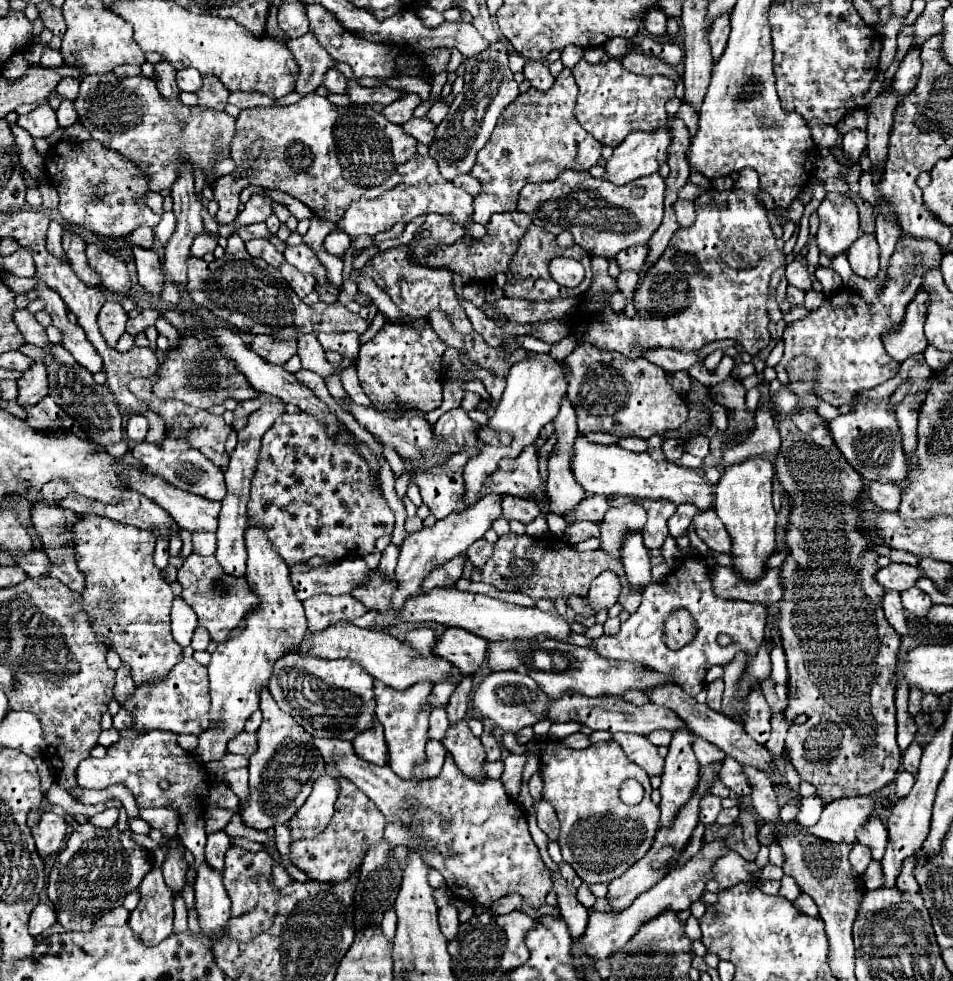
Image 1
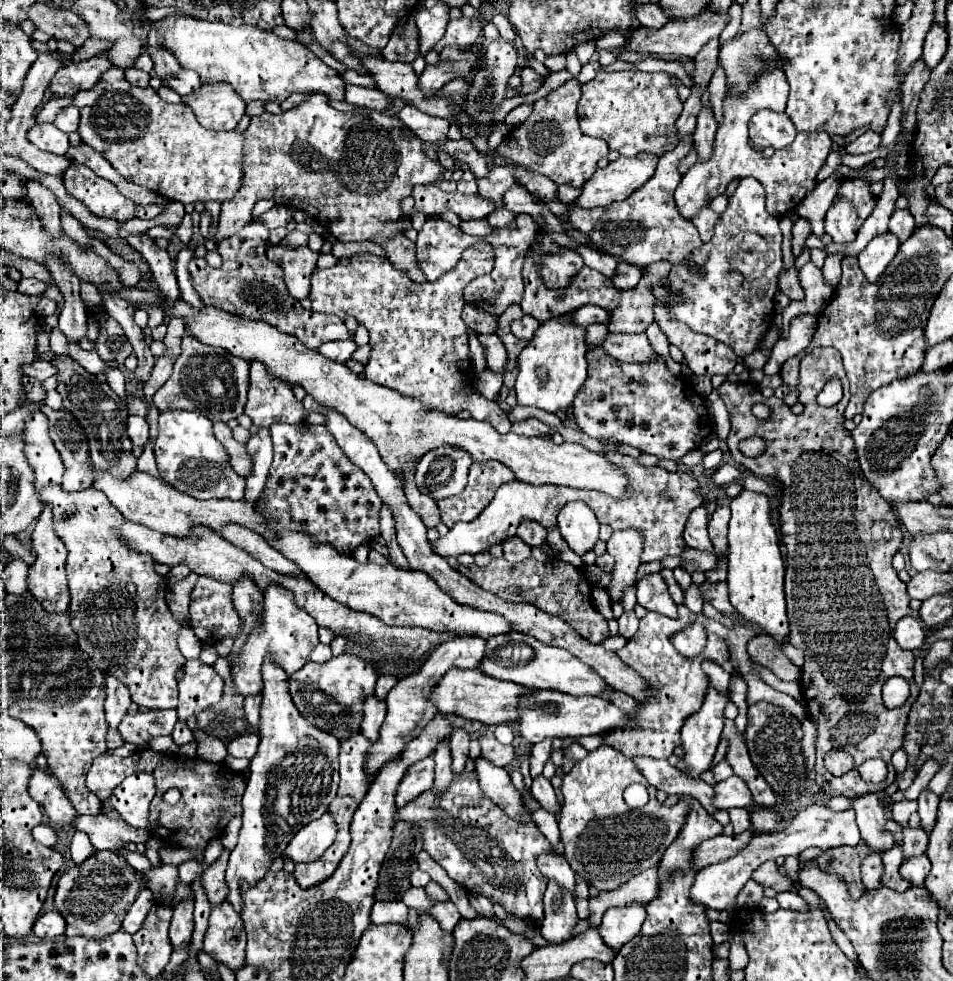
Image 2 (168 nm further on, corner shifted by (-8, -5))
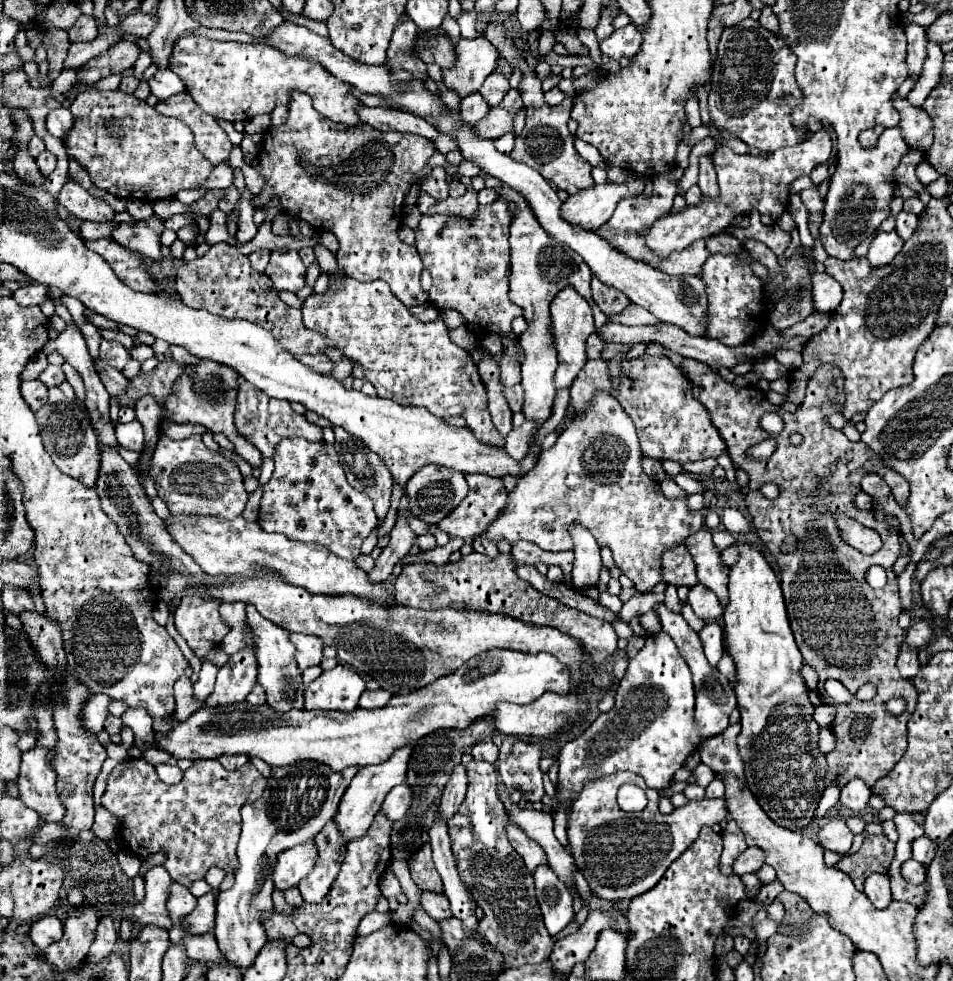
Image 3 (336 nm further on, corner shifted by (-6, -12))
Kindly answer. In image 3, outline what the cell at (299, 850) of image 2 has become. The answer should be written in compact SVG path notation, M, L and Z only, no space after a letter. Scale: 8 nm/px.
M299 844L295 848L283 850L277 858L275 870L273 870L273 886L275 890L287 890L291 886L297 886L301 878L305 878L317 862L317 848Z

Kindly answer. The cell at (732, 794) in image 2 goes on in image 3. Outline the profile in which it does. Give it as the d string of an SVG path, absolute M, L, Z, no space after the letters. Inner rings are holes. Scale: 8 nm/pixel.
M617 772L607 778L589 782L579 800L569 812L569 848L575 858L575 866L583 872L589 882L591 892L603 900L631 900L647 890L651 890L665 874L665 870L675 862L699 836L703 826L719 824L729 816L725 800L701 800L687 802L681 808L675 808L669 816L663 816L657 810L657 790L649 788L639 774ZM625 782L637 784L645 790L649 804L641 812L623 812L617 806L617 788Z

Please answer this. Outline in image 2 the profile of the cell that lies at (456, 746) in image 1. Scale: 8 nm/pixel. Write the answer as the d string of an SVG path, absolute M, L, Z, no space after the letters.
M477 757L475 761L475 771L477 771L477 781L481 791L499 807L505 809L507 815L521 819L521 821L531 821L531 813L523 807L519 791L511 785L509 773L501 767L495 767L489 763L485 757Z

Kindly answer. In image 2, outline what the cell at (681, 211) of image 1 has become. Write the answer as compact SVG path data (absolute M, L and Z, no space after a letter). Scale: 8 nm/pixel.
M703 207L703 209L691 219L691 223L697 227L703 243L707 243L707 241L713 237L713 225L717 223L717 219L719 219L717 213L713 213L709 207Z

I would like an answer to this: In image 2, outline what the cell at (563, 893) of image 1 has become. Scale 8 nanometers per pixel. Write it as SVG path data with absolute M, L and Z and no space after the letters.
M553 853L539 855L537 867L547 879L553 879L555 883L559 883L561 887L565 887L573 895L573 899L577 899L577 895L575 895L575 873L563 855L553 855Z

